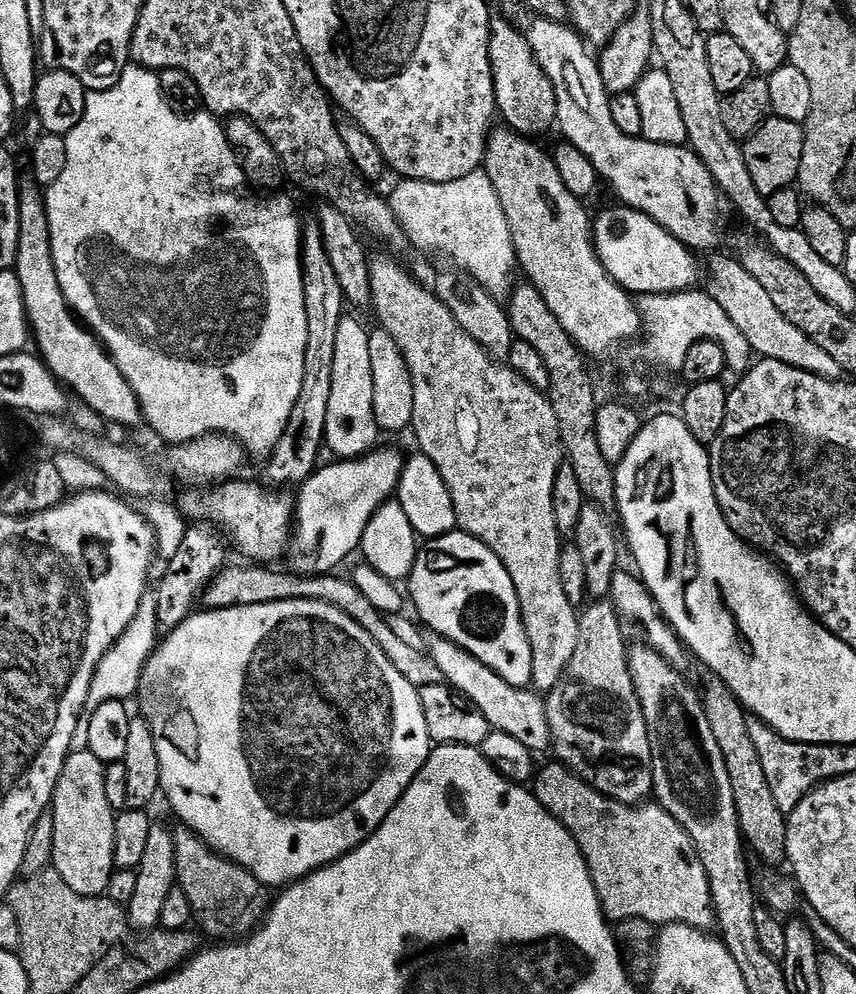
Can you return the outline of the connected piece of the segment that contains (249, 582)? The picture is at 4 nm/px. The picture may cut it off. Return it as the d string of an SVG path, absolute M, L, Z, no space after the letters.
M226 566L208 583L208 589L204 591L202 597L202 604L205 609L258 606L266 602L286 602L287 600L320 600L323 604L334 606L338 610L342 610L342 614L354 618L354 622L358 622L358 626L362 626L362 630L366 630L370 634L370 638L374 638L374 642L378 642L378 646L382 646L382 654L386 654L386 658L390 658L390 662L394 662L394 670L398 670L398 674L402 674L402 678L406 678L410 681L416 689L419 690L422 686L434 686L435 684L445 683L442 670L438 670L438 666L434 666L434 662L431 658L421 651L421 649L410 646L403 640L399 640L398 634L394 634L392 625L385 618L385 615L380 613L374 606L370 606L370 601L366 599L366 594L362 594L362 590L358 590L358 586L354 586L351 579L344 577L343 580L340 574L299 576L298 573L291 570L275 572L277 569L272 566L244 567L248 568L232 568L232 566Z

